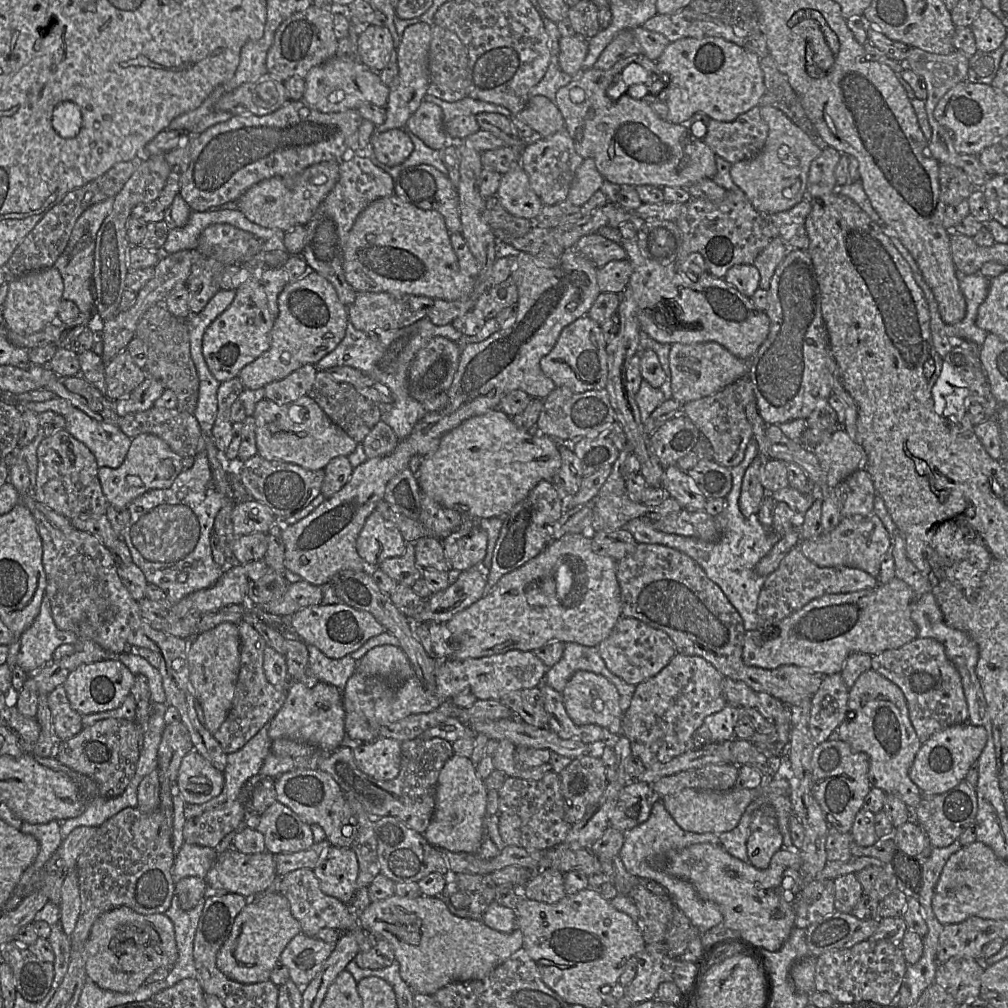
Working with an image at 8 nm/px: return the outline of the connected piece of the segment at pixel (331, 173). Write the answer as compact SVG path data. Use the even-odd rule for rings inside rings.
M339 161L321 162L307 167L302 173L292 178L274 176L260 181L246 190L238 199L239 210L252 222L271 229L288 231L296 225L306 225L315 211L334 188L339 179Z

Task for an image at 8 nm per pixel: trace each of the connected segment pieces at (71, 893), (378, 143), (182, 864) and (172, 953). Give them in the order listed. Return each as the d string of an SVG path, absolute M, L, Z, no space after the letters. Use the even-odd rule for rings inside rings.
M76 868L71 870L61 888L60 922L64 932L70 936L78 921L81 909L79 879Z
M391 129L372 136L370 150L383 164L402 164L413 152L414 145L404 129Z
M184 842L174 858L172 868L174 882L189 876L205 879L217 856L216 849Z
M127 906L102 914L86 943L87 976L102 990L132 993L157 969L172 969L178 960L173 923L165 914L143 915Z

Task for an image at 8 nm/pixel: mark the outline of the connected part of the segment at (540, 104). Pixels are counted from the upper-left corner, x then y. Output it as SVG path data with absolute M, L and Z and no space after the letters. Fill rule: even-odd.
M532 96L517 116L541 137L551 136L565 128L565 121L555 102L545 96Z

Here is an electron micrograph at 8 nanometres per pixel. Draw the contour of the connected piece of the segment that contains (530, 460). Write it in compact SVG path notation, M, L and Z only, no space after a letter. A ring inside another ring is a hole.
M499 409L464 420L447 432L435 452L423 457L417 471L420 490L445 508L457 510L465 517L505 517L541 480L553 478L561 465L557 441L541 435L531 435L519 429L512 418Z

